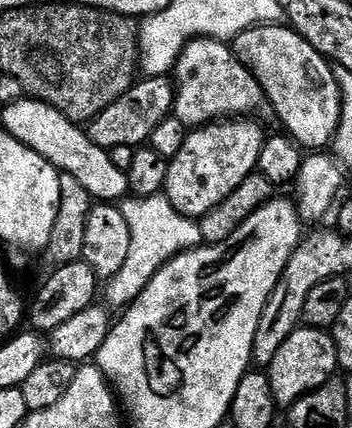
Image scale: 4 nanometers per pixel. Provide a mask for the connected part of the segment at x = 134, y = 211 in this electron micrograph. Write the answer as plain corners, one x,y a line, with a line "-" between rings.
159,195
144,199
128,197
119,204
119,209
131,229
130,256
105,287
106,297
112,304
126,307
145,291
146,285
169,260
183,251
201,246
203,239
199,224
180,215
167,196

